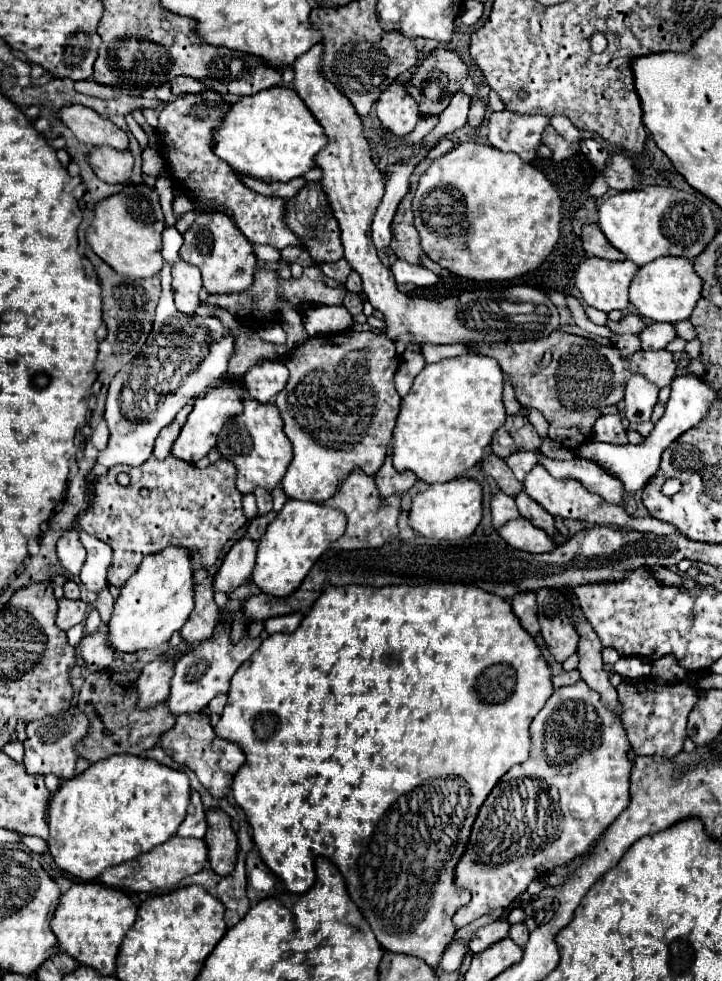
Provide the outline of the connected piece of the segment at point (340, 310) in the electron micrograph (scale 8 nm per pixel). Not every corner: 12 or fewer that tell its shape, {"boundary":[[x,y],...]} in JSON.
{"boundary":[[311,305],[303,313],[307,333],[325,335],[351,329],[345,307]]}

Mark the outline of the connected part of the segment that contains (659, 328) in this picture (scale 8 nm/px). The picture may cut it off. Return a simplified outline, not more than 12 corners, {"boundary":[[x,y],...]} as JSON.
{"boundary":[[647,323],[639,333],[643,351],[665,349],[675,339],[673,325]]}

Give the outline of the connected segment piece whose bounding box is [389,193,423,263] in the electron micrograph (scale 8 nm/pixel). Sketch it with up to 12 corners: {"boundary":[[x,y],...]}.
{"boundary":[[401,199],[391,231],[391,251],[421,263],[421,245],[413,227],[411,199]]}

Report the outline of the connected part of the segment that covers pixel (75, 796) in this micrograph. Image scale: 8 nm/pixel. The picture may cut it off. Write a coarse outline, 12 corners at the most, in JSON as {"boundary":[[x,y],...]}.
{"boundary":[[115,755],[63,781],[49,853],[93,881],[173,837],[189,777]]}

